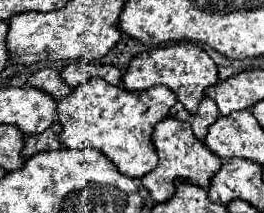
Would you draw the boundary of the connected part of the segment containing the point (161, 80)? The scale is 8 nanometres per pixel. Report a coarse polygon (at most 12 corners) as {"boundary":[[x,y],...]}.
{"boundary":[[176,43],[136,55],[128,91],[166,85],[186,111],[218,83],[216,63],[198,45]]}

